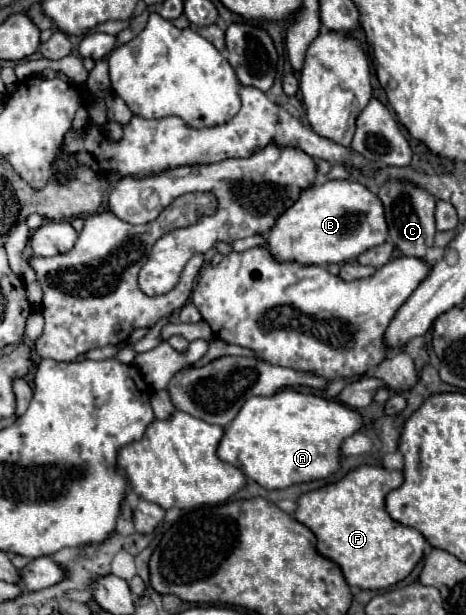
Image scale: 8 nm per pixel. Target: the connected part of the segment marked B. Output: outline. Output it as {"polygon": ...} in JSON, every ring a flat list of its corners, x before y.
{"polygon":[[329,180,323,186,311,186,309,190,305,190,299,196,299,200,283,216,277,218,277,224,265,238,267,238,267,248,281,262,295,260,301,264,327,266,331,262,341,264,347,260,355,260,365,250,383,244,387,240,387,222,385,222,383,204,379,202,377,194,369,192,363,184,355,180]]}

